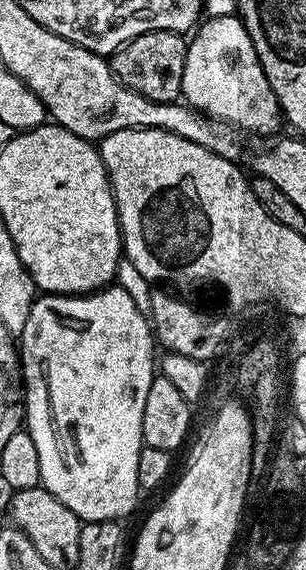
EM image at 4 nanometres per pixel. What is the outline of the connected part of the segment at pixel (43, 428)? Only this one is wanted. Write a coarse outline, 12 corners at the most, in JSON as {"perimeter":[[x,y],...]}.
{"perimeter":[[123,288],[18,333],[41,484],[80,521],[141,497],[157,375]]}

